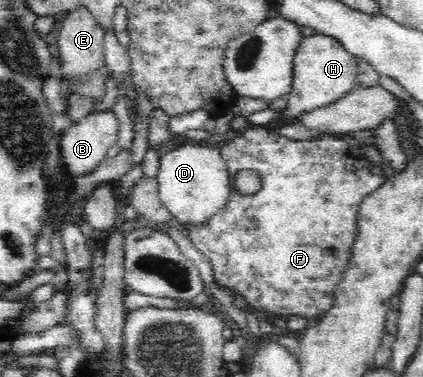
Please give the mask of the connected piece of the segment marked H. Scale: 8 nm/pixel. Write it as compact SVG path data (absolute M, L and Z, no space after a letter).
M314 34L303 37L294 55L294 80L293 89L289 93L289 103L273 120L293 119L305 111L313 111L342 99L349 91L358 87L359 62L357 56L349 53L331 36Z

